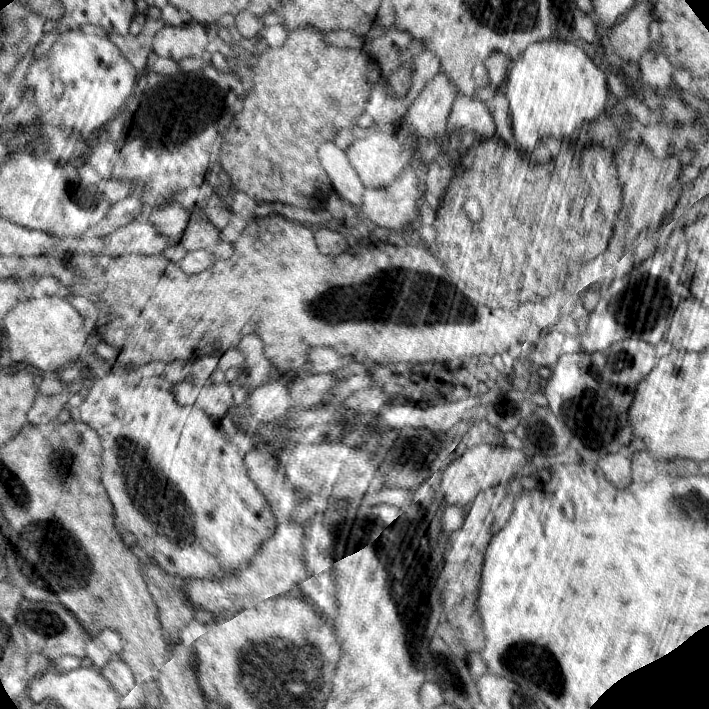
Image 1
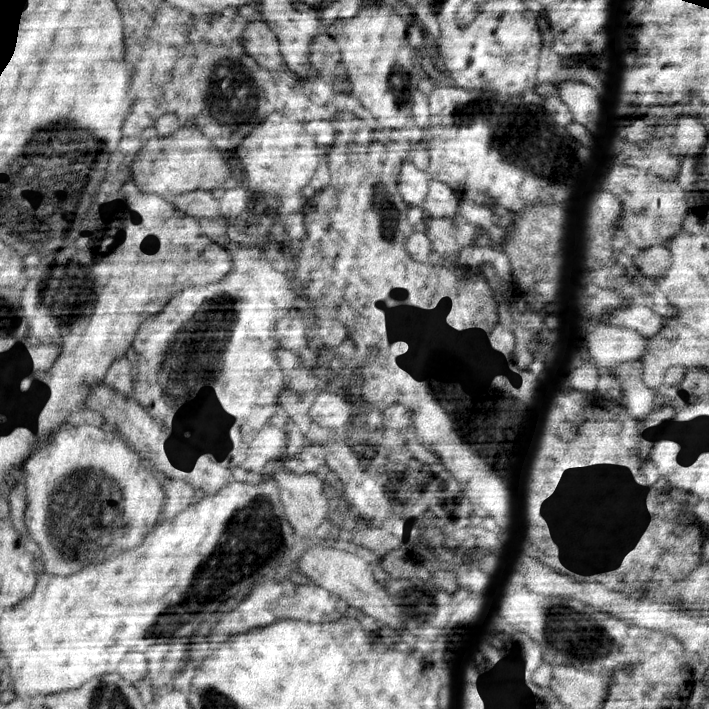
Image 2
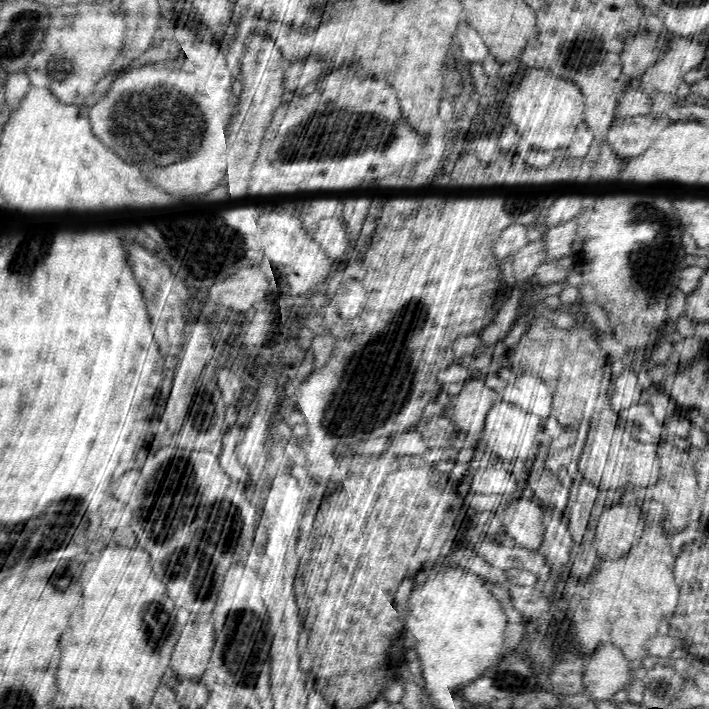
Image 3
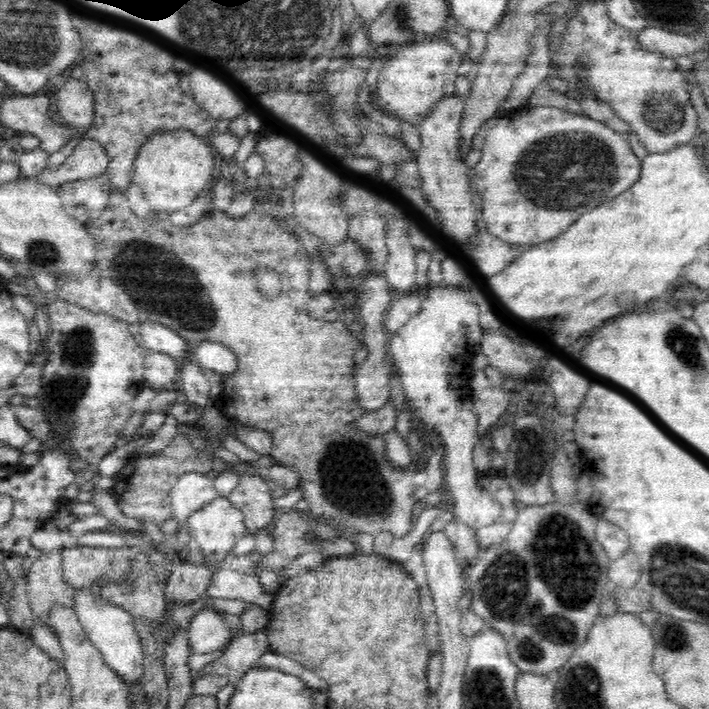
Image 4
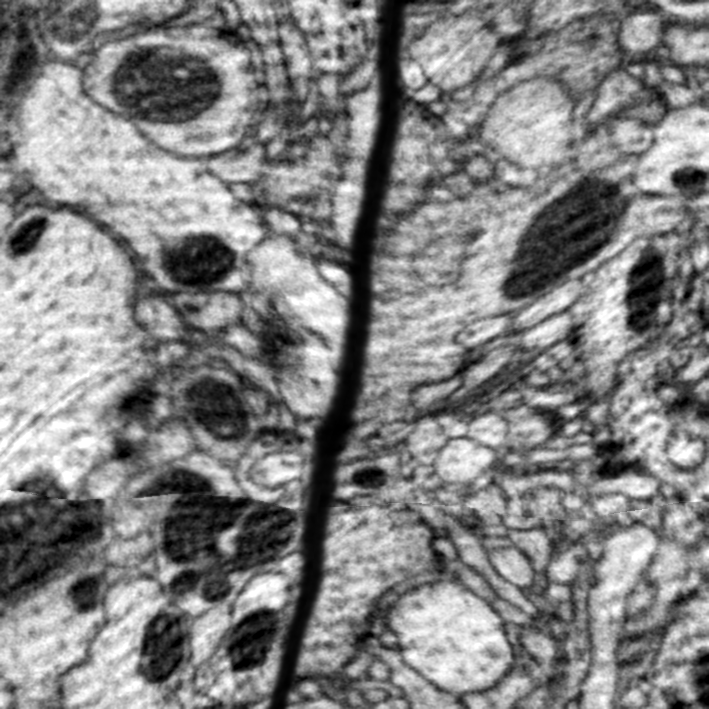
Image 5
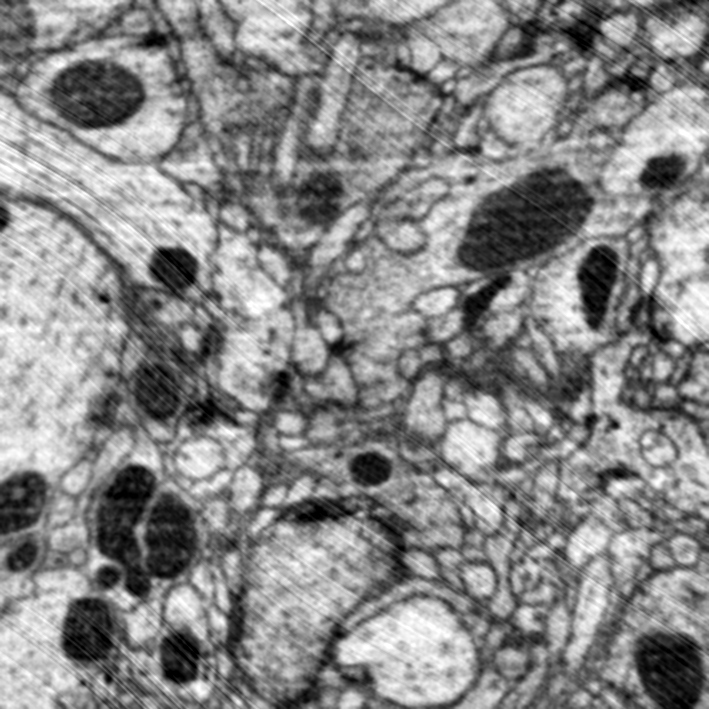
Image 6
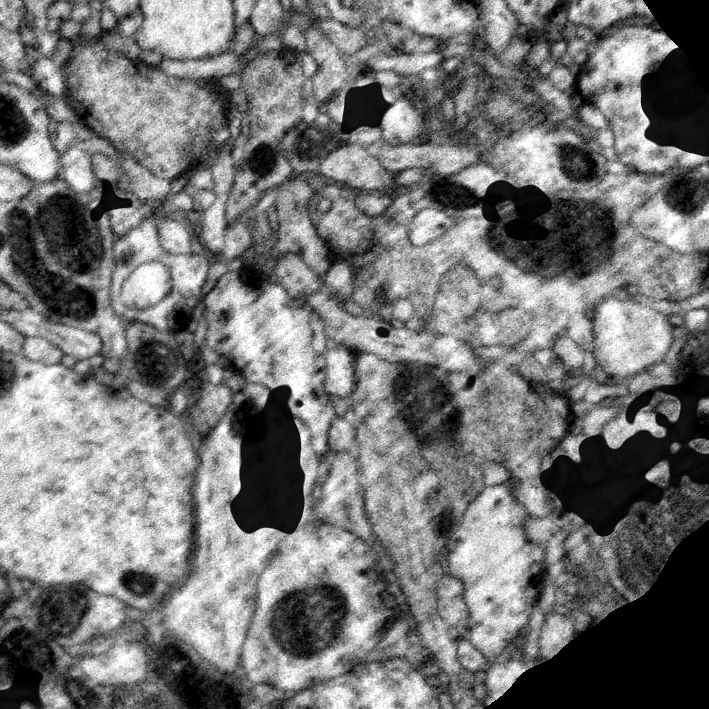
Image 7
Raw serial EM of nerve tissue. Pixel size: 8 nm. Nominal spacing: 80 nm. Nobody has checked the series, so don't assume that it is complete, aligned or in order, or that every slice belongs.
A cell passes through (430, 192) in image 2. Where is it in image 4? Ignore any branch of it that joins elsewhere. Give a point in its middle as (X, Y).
(160, 371)

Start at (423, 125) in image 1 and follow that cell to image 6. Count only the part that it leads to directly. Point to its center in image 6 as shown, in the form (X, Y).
(479, 579)

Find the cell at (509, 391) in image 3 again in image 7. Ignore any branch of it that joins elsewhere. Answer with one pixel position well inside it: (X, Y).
(401, 123)

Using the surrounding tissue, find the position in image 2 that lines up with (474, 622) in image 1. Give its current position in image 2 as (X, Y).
(223, 658)

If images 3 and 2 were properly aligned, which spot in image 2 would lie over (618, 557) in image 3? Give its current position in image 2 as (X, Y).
(679, 277)

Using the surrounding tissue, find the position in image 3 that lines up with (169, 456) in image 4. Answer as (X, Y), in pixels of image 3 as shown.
(552, 341)

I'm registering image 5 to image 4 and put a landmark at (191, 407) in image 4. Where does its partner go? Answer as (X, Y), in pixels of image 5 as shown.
(502, 368)

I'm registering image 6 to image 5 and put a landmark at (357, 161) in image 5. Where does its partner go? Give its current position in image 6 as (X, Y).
(290, 137)

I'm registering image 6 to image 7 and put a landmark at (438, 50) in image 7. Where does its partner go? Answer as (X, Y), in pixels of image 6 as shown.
(560, 440)

